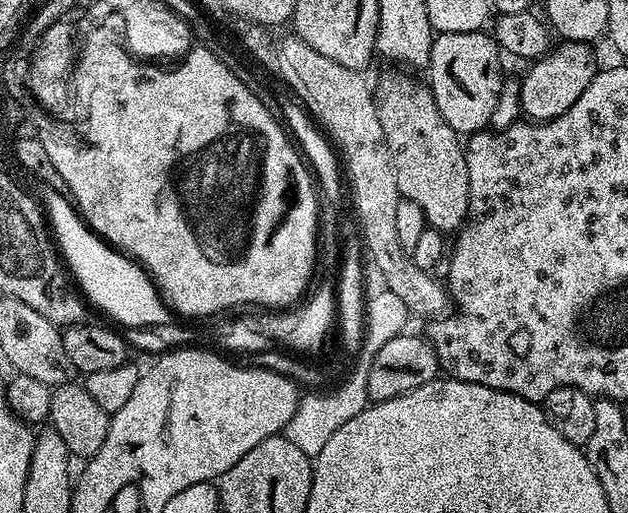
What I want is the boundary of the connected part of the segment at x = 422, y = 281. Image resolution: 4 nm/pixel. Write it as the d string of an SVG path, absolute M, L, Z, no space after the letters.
M307 44L303 47L303 62L297 64L299 68L295 66L295 72L299 76L299 82L303 82L299 86L303 86L309 92L298 96L298 103L308 108L306 111L310 119L326 135L328 132L332 136L330 139L341 157L346 175L347 172L351 176L363 172L363 192L353 193L351 198L349 196L349 204L350 207L351 204L355 207L353 216L358 221L362 246L370 263L382 271L387 288L393 290L393 294L397 294L401 302L405 302L412 317L446 317L453 301L444 281L440 277L438 280L431 272L421 270L421 266L417 266L417 262L411 260L411 253L406 252L397 239L397 206L401 197L397 190L397 178L393 174L387 143L381 130L381 118L377 114L372 85L371 88L367 85L362 71L341 66L341 62L333 62L333 58L317 54L317 50L313 50Z

